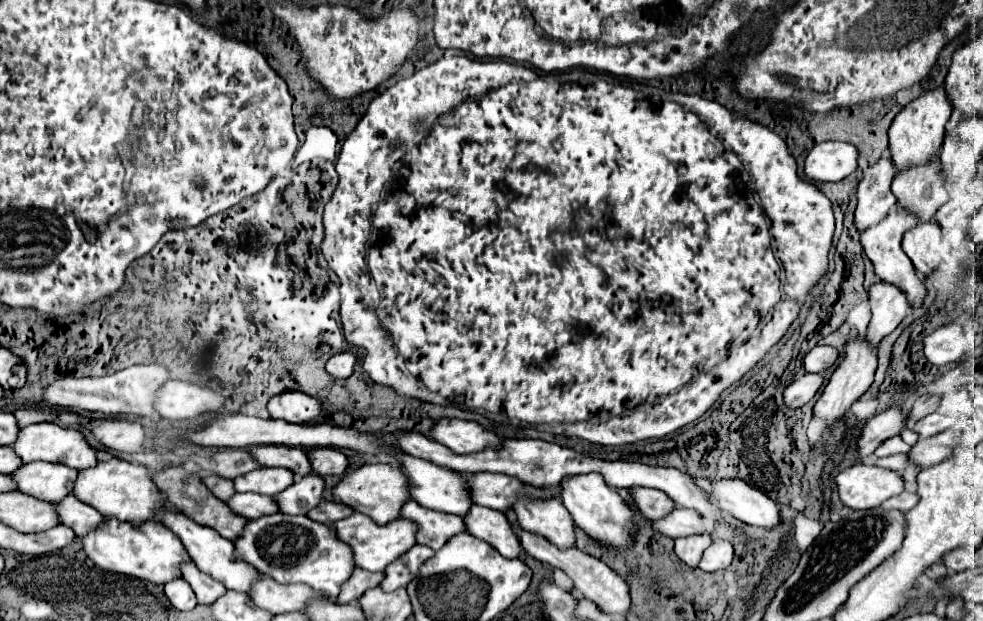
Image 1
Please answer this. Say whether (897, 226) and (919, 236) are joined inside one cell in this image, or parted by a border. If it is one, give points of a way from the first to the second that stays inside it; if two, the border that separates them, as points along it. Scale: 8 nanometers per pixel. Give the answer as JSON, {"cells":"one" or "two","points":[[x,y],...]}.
{"cells":"two","points":[[918,223],[914,228],[905,232],[902,239],[902,247],[903,252],[911,259],[918,275],[925,280]]}

